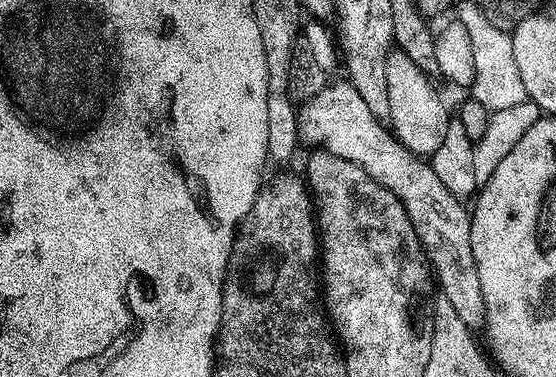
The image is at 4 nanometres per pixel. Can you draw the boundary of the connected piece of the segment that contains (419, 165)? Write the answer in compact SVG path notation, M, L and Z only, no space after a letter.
M348 80L326 84L319 95L304 102L298 108L297 122L304 144L322 147L363 167L371 179L400 199L425 249L440 294L451 302L451 308L469 329L484 330L483 286L479 283L479 267L475 267L475 251L471 251L471 214L465 210L464 200L443 185L424 158L405 148L378 117L371 115L371 107L363 103L363 95Z

